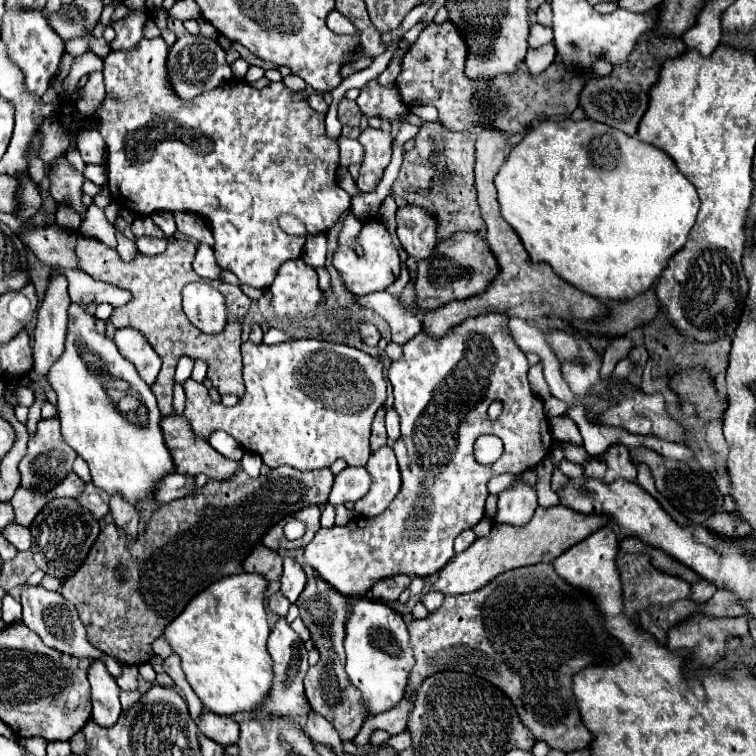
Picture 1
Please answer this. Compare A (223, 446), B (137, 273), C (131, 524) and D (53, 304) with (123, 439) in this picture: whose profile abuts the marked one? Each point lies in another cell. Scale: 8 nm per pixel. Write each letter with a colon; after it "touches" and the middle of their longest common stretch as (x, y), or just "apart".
A: apart
B: touches (156, 401)
C: touches (130, 504)
D: touches (64, 343)

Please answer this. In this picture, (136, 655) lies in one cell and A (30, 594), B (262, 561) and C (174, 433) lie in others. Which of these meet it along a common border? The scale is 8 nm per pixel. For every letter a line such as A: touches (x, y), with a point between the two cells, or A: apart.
A: touches (86, 631)
B: touches (249, 554)
C: touches (225, 478)

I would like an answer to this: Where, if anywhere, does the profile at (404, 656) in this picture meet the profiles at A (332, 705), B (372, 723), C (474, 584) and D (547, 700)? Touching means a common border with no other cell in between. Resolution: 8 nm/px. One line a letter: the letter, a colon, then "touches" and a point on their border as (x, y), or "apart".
A: touches (347, 674)
B: touches (386, 711)
C: apart
D: touches (413, 656)

